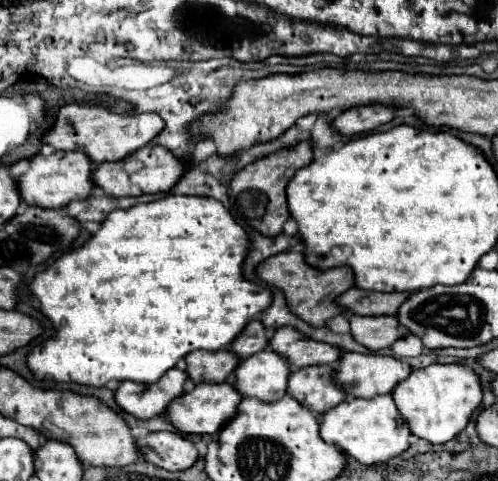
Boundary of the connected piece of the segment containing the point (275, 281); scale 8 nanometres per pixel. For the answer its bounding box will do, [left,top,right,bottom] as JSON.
[256,251,354,327]

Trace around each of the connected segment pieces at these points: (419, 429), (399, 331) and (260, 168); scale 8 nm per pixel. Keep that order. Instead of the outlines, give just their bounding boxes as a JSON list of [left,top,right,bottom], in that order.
[[392,363,482,445],[350,317,408,351],[230,141,312,237]]

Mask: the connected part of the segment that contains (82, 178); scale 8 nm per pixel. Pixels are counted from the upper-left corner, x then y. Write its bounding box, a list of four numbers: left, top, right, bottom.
[16,151,94,209]

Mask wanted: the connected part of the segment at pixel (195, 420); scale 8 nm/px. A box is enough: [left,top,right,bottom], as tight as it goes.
[166,383,242,435]

